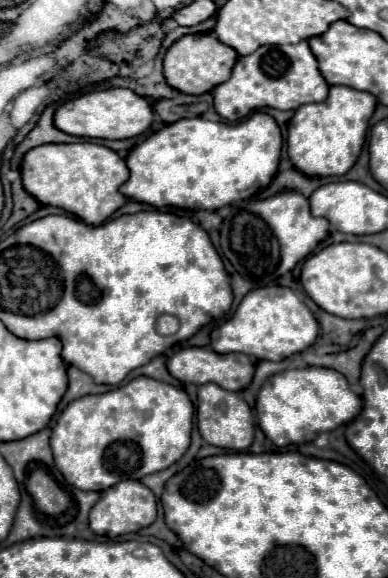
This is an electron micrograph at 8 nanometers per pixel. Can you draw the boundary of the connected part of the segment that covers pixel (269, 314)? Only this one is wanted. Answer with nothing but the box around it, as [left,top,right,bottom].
[210,286,318,362]

